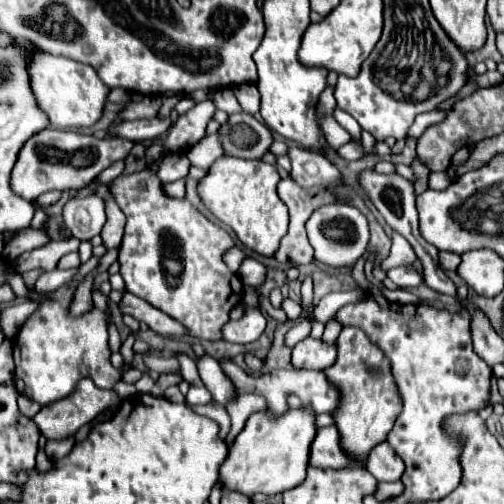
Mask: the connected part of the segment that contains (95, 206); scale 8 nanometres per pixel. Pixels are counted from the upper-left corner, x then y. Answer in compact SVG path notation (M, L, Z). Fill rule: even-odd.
M90 196L82 200L70 200L64 206L64 222L70 228L72 236L78 240L90 240L92 236L100 234L106 214L104 214L104 200L100 196Z

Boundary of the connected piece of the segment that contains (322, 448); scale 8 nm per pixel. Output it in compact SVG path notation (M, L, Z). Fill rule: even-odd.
M334 426L318 428L310 446L310 466L344 468L348 464L352 464L352 460L340 448L338 430Z

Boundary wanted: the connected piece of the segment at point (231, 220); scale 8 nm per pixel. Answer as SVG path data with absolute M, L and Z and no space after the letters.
M220 156L208 174L198 182L198 196L202 204L228 228L232 228L238 240L252 252L262 256L272 256L280 244L280 238L288 230L288 210L278 198L280 174L276 166L262 160L240 160L230 156Z

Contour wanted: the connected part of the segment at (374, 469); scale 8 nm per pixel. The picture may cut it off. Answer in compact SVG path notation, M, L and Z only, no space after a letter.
M380 442L378 446L372 448L368 462L366 462L366 470L378 480L378 482L396 482L400 480L400 476L404 474L404 464L402 458L398 458L398 454L394 454L394 450L390 450L388 442Z

